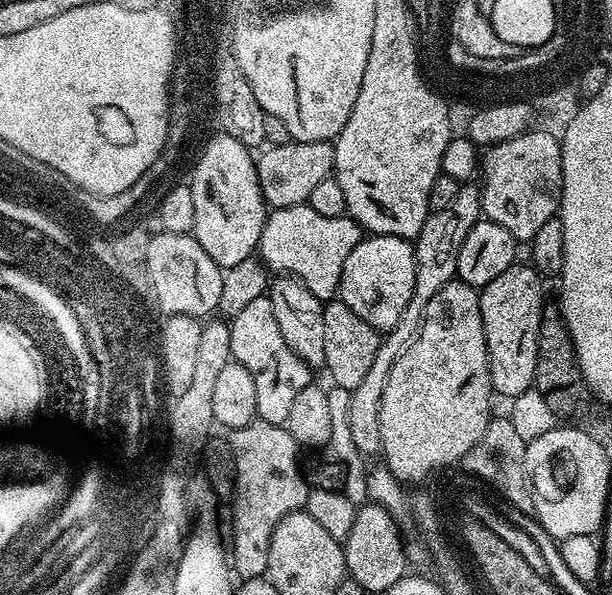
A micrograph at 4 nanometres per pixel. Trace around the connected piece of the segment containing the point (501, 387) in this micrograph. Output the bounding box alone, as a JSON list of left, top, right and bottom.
[480,262,543,397]

